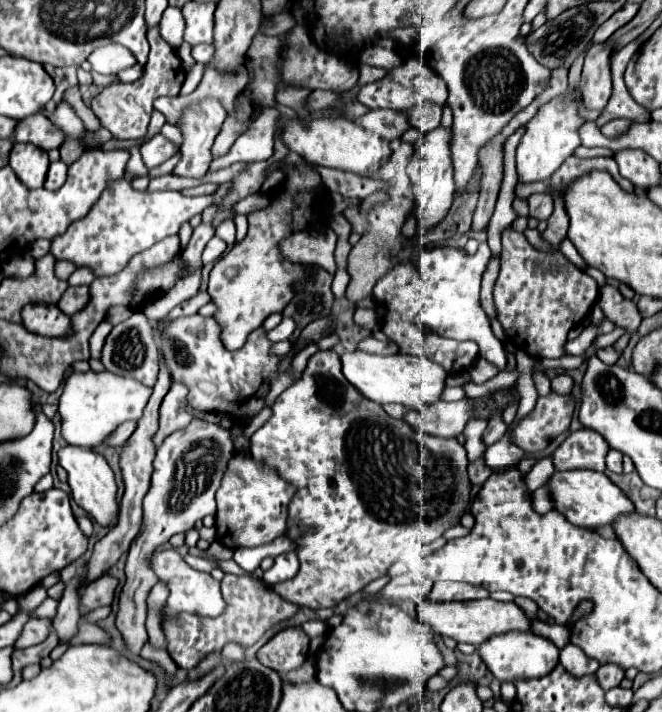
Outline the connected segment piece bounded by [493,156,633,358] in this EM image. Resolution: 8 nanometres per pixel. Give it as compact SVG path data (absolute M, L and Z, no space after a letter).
M577 156L567 158L563 166L559 166L557 174L553 174L549 180L549 192L553 194L555 210L549 218L549 226L543 232L543 238L555 246L555 252L551 254L539 252L527 242L527 238L521 232L513 230L511 226L501 232L501 242L503 242L501 270L493 290L497 320L501 322L505 336L513 340L517 348L531 358L561 358L563 346L567 342L567 332L583 322L583 318L589 314L591 306L599 296L597 282L589 274L579 270L575 264L571 264L559 252L559 242L567 236L567 226L569 226L567 212L563 208L563 196L559 196L561 188L591 170L605 170L615 178L615 182L625 192L633 190L631 182L621 178L613 158L589 158L589 160Z

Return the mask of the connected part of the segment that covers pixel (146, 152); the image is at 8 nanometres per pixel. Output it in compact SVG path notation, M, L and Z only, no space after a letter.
M157 134L153 140L149 140L147 144L141 146L141 156L143 156L143 162L145 162L145 166L149 170L155 168L155 166L159 166L159 164L163 164L171 156L175 156L177 152L179 152L179 146L173 144L163 134Z

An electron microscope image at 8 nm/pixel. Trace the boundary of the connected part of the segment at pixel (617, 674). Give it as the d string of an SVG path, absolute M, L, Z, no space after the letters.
M603 664L595 676L597 676L603 690L611 690L611 688L617 688L621 684L621 680L625 678L625 670L621 666L615 666L615 664Z

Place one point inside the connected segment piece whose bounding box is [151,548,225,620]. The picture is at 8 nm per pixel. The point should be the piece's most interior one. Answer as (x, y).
(192, 591)

